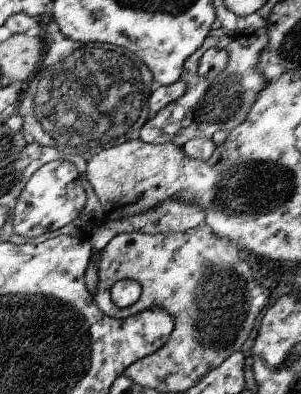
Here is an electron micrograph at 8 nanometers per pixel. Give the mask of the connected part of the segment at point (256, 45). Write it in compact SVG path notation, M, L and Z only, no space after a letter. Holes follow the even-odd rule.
M224 28L210 30L205 42L198 48L186 61L184 69L180 74L183 81L187 81L189 84L188 89L184 92L182 97L179 97L176 101L172 101L163 107L156 116L148 120L142 127L140 139L148 142L149 144L165 144L174 143L184 147L186 142L189 142L192 138L206 138L209 140L214 139L220 131L227 131L230 133L246 121L248 115L250 115L251 108L254 107L254 103L259 98L259 94L267 87L269 83L267 75L264 74L262 61L263 50L269 45L269 33L266 28L260 28L257 31L228 31ZM211 47L215 47L221 50L226 50L228 54L227 66L212 79L203 76L199 73L198 66L200 58Z

